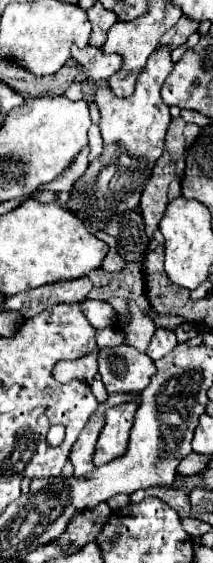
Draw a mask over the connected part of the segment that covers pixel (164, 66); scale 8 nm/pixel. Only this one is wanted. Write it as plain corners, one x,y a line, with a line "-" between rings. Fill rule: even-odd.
162,45
160,49
156,49
152,53
148,65
142,69
142,73
136,81
134,93
126,99
116,97
108,85
96,87
94,101
102,113
100,133
104,139
104,151
94,163
88,165
86,173
76,181
74,191
70,193
70,201
64,205
82,221
86,221
88,217
100,217
106,221
112,213
120,213
124,209
138,207
142,189
152,175
156,159
164,151
164,135
166,135
166,129
172,119
170,107
160,97
160,89
162,89
166,77
174,69
172,51
174,49
170,49
170,45
-
108,167
114,167
114,175
110,177
108,185
98,189
96,183

